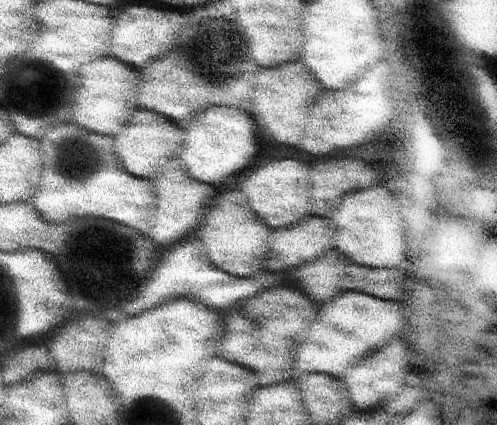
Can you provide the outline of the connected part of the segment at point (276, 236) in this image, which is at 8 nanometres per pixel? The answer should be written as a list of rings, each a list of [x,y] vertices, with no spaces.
[[[308,216],[302,223],[296,223],[288,228],[276,228],[272,232],[272,249],[266,260],[267,271],[279,272],[298,268],[304,262],[314,262],[320,256],[328,256],[332,248],[336,248],[336,224],[330,218]]]

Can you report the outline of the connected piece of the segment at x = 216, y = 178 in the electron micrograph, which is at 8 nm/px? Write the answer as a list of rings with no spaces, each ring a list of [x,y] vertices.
[[[210,106],[188,126],[188,148],[182,148],[182,162],[194,180],[224,184],[230,176],[244,170],[256,154],[256,128],[248,112],[226,106]]]

